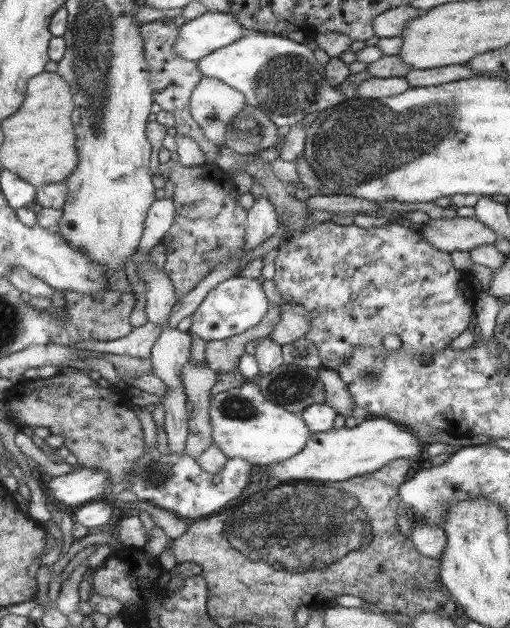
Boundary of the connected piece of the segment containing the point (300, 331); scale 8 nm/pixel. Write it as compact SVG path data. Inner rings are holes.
M285 302L277 305L277 308L279 308L279 322L268 334L269 338L282 347L305 336L311 323L306 310L299 304Z

